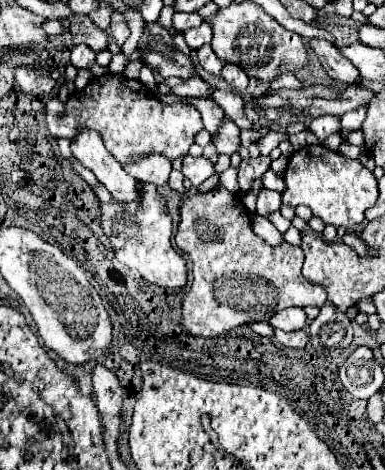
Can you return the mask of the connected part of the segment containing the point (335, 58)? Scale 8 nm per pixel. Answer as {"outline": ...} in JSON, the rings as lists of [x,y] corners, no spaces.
{"outline":[[[310,40],[312,50],[316,52],[322,68],[326,70],[326,74],[338,82],[338,84],[346,84],[346,86],[358,86],[362,82],[360,72],[352,66],[350,60],[346,60],[336,46],[328,44],[326,40]]]}

